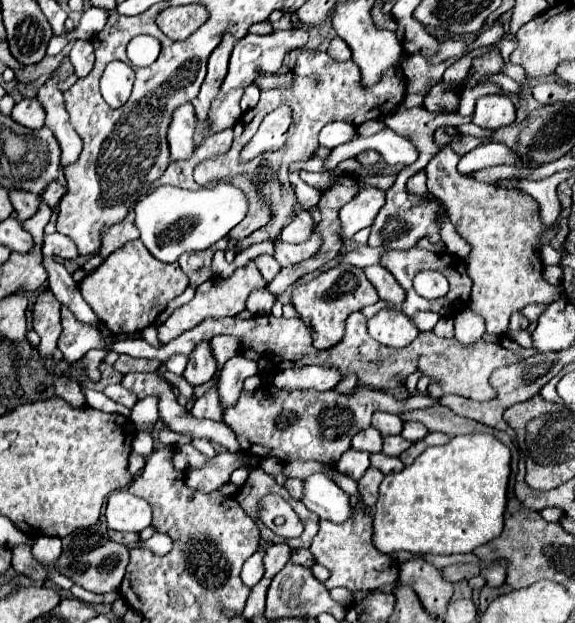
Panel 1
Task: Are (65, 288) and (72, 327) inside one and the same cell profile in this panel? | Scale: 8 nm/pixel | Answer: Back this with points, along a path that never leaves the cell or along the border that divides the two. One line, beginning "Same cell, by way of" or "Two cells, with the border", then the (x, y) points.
Two cells, with the border (61, 305), (67, 305), (76, 318), (83, 321), (84, 324), (98, 327)

